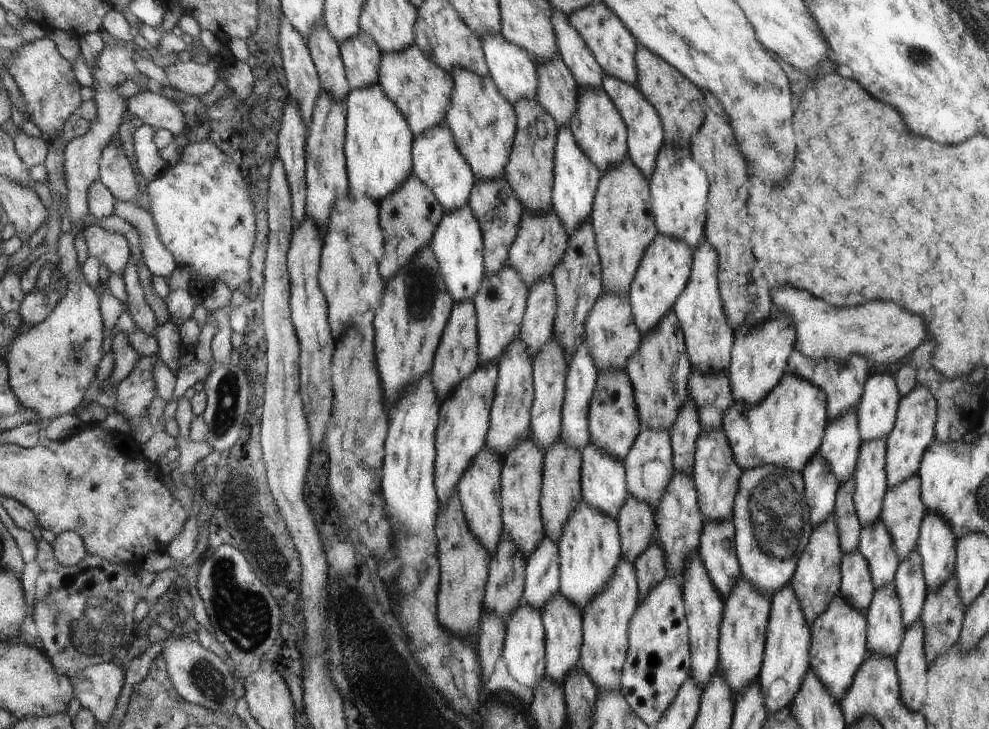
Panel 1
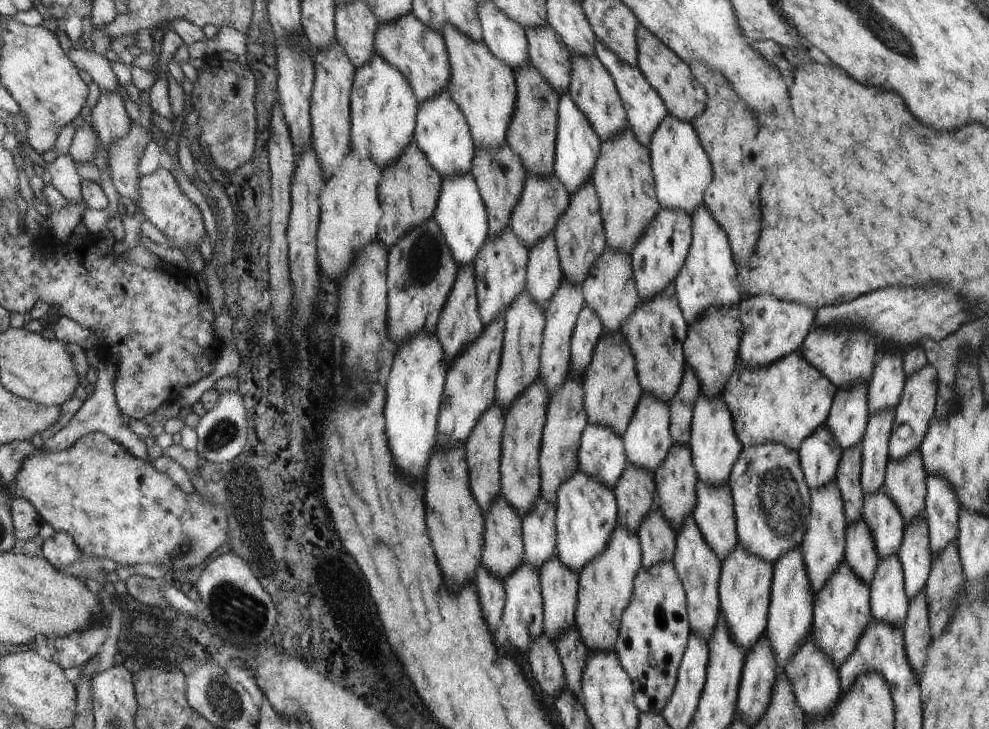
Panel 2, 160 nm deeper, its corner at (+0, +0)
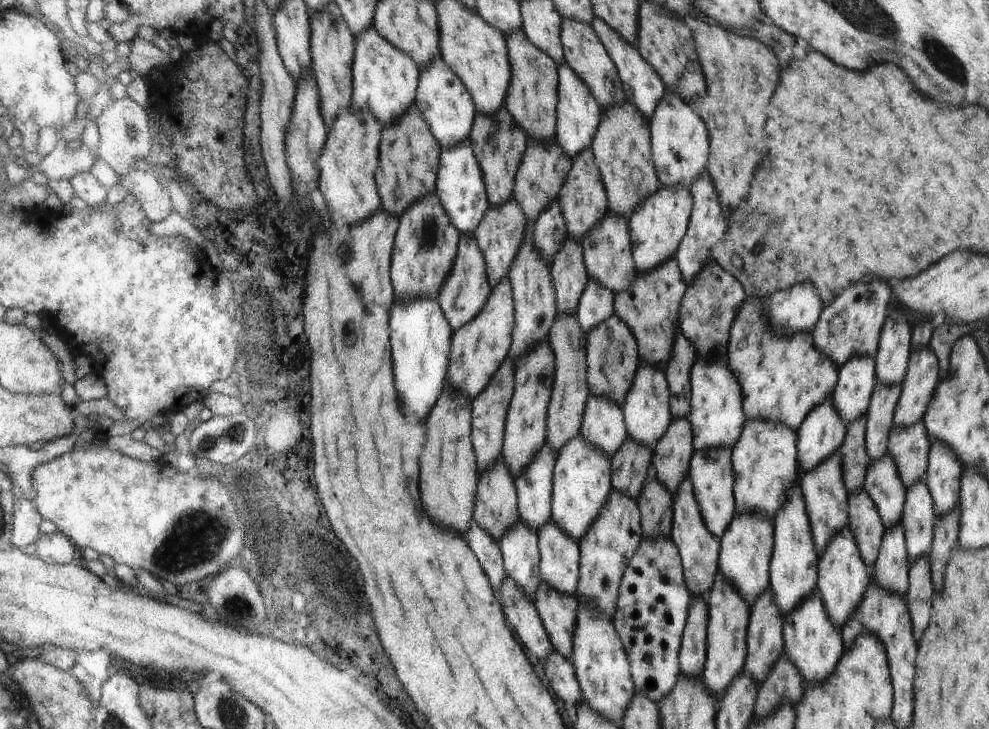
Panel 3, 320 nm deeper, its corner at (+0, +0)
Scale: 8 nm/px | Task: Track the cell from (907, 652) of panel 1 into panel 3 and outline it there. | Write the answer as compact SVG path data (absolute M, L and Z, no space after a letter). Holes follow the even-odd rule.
M918 558L909 568L909 588L905 596L917 643L929 626L934 594L929 558Z

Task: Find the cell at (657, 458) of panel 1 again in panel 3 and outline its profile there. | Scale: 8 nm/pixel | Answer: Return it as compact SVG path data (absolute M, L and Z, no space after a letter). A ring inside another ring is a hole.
M641 362L639 372L635 376L635 382L631 386L631 392L627 394L627 400L622 406L626 419L628 438L636 440L638 444L653 448L668 430L668 394L667 378L664 378L662 370L656 370L650 364Z

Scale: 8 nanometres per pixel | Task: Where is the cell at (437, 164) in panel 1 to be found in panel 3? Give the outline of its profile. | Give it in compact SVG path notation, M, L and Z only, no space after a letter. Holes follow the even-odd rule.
M442 55L436 56L436 60L432 60L430 64L422 66L422 70L419 70L419 91L414 105L420 110L422 118L428 123L432 136L436 138L436 142L439 142L443 151L448 146L460 144L469 138L478 111L464 83L460 82L460 78L446 66L442 58Z

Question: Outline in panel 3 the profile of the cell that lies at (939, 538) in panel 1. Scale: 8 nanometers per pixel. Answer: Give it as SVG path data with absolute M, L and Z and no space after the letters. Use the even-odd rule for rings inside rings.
M938 440L932 442L930 465L924 480L934 502L936 518L942 518L959 505L962 474L963 466L958 456L946 444Z

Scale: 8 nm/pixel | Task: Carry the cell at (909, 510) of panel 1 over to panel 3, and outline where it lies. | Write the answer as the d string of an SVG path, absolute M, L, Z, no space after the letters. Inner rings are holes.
M924 422L908 428L893 426L888 440L887 453L898 470L898 478L905 488L914 486L926 476L926 464L930 464L930 440Z

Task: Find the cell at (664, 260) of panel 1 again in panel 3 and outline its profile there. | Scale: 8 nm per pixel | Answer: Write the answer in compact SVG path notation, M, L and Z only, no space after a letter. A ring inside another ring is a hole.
M661 186L660 190L656 190L656 194L647 198L636 208L632 216L629 216L627 220L629 238L638 273L646 274L675 257L680 242L686 236L692 208L691 192L686 186L672 186L672 188Z

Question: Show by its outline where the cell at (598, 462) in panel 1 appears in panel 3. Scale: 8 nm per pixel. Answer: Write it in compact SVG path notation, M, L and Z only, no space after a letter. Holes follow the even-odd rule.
M590 394L580 433L588 444L600 448L606 456L616 454L616 450L619 450L628 438L622 407L610 398L594 398Z

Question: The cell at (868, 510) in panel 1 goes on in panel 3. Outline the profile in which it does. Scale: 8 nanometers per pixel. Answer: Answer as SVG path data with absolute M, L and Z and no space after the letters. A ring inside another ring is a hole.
M878 383L866 414L865 446L869 462L880 460L887 453L893 418L898 409L902 385Z

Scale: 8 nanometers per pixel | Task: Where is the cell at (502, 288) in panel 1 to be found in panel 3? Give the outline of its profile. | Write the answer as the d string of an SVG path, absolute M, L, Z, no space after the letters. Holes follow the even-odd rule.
M512 197L512 200L500 204L500 206L494 206L486 213L484 220L480 223L479 229L475 232L476 244L484 256L484 264L486 264L486 280L488 280L488 286L490 290L494 290L494 286L508 276L510 272L510 266L512 266L512 260L514 256L518 254L518 248L522 246L524 242L524 236L526 236L527 220L520 210L520 206L516 204L516 200Z

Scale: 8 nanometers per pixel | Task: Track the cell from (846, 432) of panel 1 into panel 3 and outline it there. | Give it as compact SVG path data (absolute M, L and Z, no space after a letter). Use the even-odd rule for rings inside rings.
M854 356L839 368L838 385L830 399L846 428L867 414L877 384L875 358Z

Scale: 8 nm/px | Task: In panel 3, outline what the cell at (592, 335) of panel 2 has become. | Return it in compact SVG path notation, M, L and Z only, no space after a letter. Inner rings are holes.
M589 279L588 284L584 286L582 296L580 296L577 310L574 312L582 332L587 335L590 328L594 328L602 320L610 318L615 313L614 300L615 296L612 294L612 290L604 288L596 280Z

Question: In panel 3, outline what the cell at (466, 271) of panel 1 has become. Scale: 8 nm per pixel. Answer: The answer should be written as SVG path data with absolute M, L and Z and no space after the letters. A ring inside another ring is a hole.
M468 138L460 144L448 146L440 154L439 174L436 178L436 196L440 199L440 206L444 207L444 212L452 221L452 226L456 227L458 234L475 234L480 223L484 220L488 212L489 202L482 180L482 170L478 166L475 152L472 150L471 140Z

